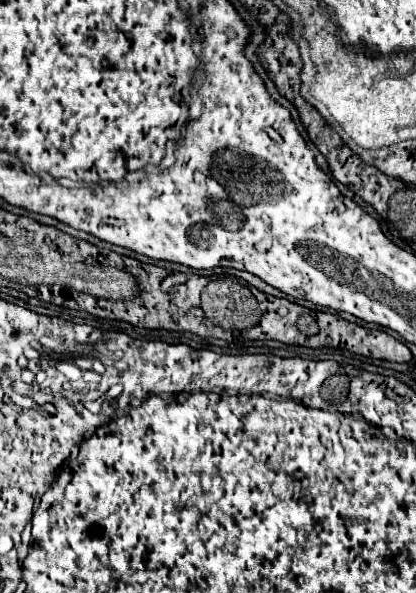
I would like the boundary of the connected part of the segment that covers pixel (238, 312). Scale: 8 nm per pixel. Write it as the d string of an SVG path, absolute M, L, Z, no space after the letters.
M229 277L211 281L203 289L201 309L205 311L205 317L213 325L219 325L223 329L245 331L251 329L261 319L261 309L249 287Z

